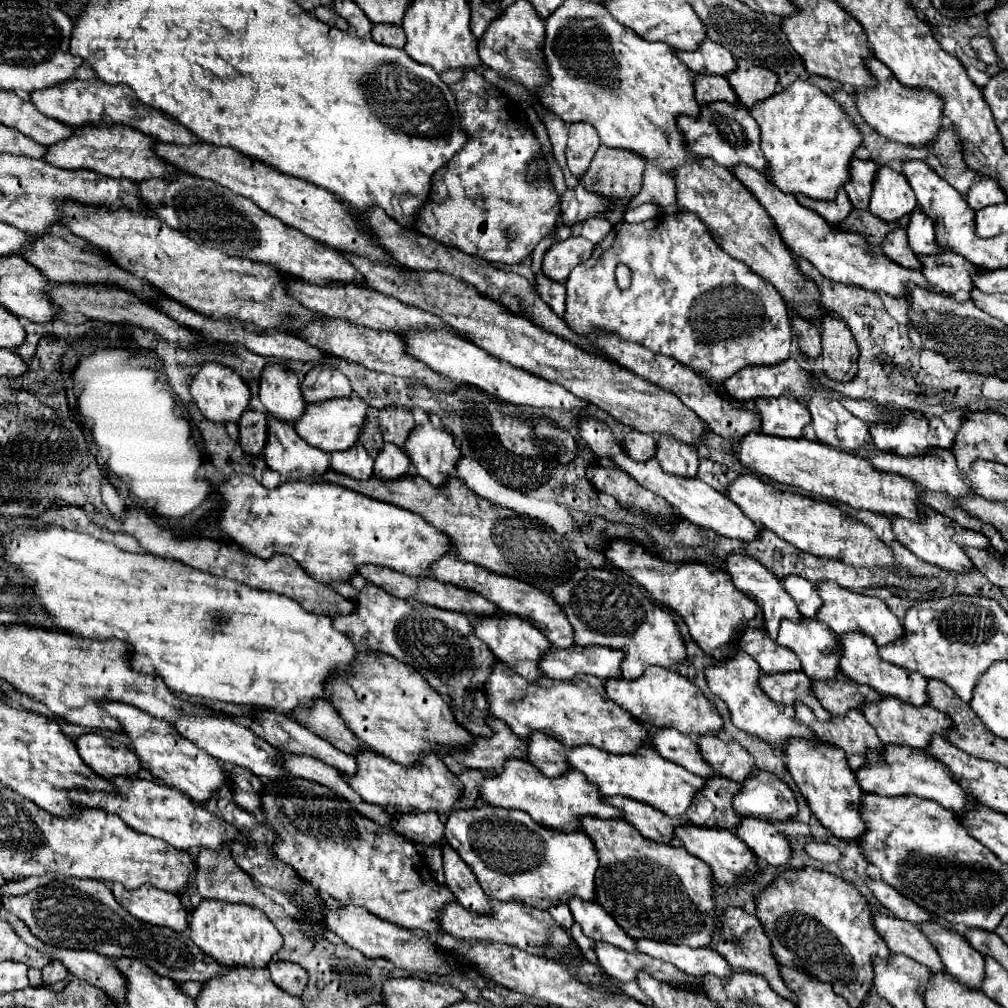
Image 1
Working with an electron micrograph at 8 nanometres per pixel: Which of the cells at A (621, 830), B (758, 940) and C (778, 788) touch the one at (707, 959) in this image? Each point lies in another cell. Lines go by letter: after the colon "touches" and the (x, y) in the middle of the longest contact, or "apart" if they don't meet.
A: touches (673, 943)
B: touches (724, 959)
C: apart

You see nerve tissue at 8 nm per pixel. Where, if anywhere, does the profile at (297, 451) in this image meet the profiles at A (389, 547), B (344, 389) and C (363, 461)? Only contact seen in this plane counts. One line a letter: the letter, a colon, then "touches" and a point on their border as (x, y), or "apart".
A: touches (300, 480)
B: apart
C: touches (328, 461)

